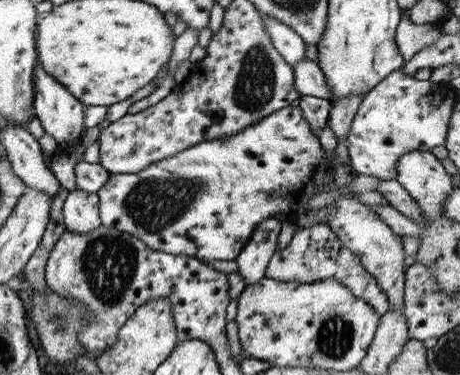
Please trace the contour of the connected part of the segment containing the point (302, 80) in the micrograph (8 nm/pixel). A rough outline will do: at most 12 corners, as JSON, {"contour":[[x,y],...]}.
{"contour":[[304,57],[291,67],[299,95],[330,99],[317,62]]}

